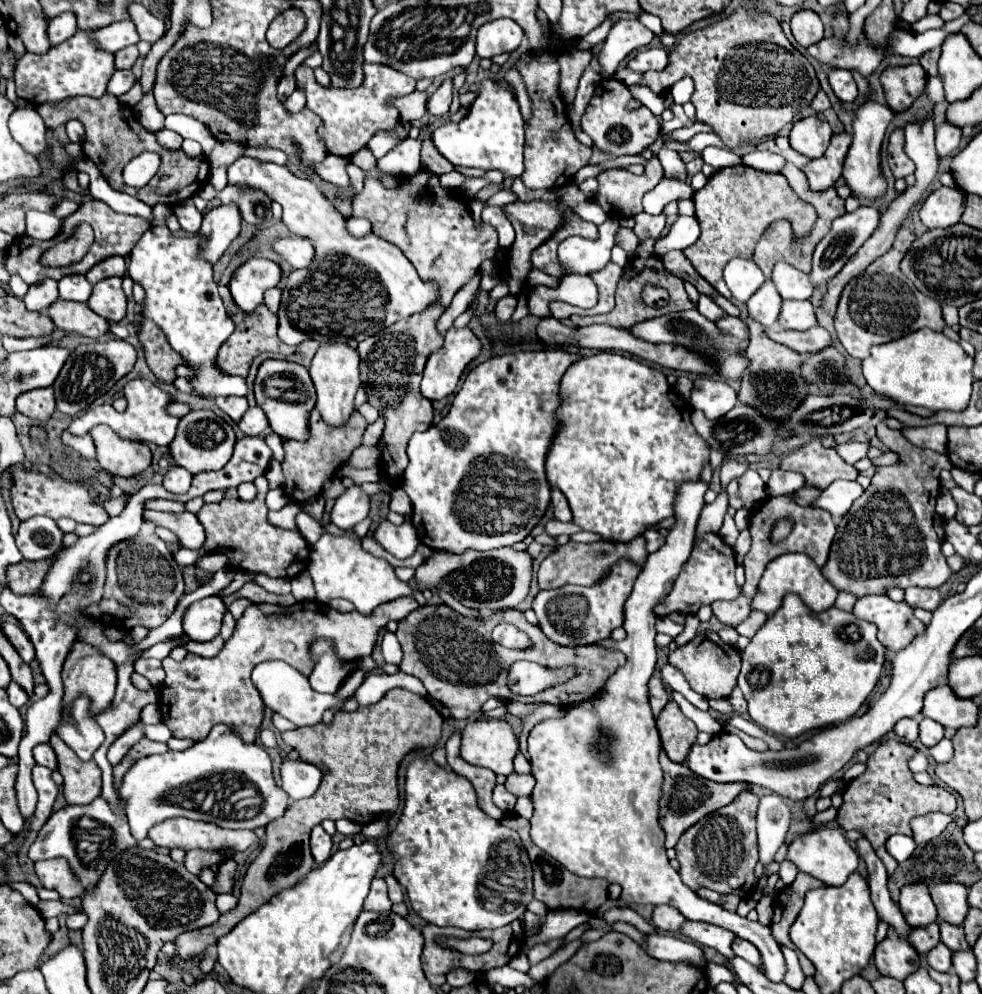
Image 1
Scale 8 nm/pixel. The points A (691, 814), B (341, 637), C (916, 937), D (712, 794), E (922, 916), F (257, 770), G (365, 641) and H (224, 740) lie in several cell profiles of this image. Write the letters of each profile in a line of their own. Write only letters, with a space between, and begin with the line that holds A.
A D
B G
C
E
F H

